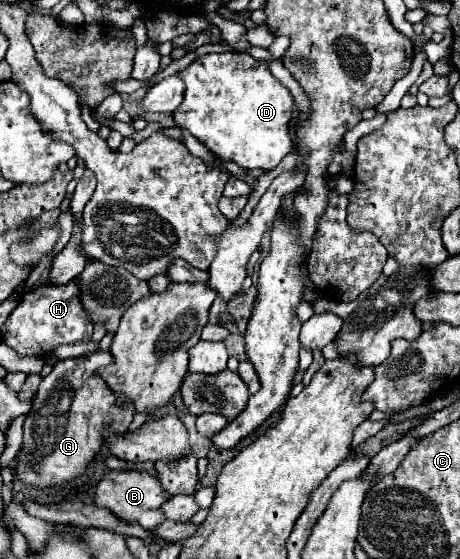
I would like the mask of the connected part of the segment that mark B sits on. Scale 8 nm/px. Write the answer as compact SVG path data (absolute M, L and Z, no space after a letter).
M109 471L95 491L95 503L99 507L107 507L115 511L115 515L121 515L121 519L135 519L137 523L143 523L147 529L155 529L159 523L165 521L165 515L161 513L161 505L169 499L169 493L163 489L159 477L149 475L147 471Z

